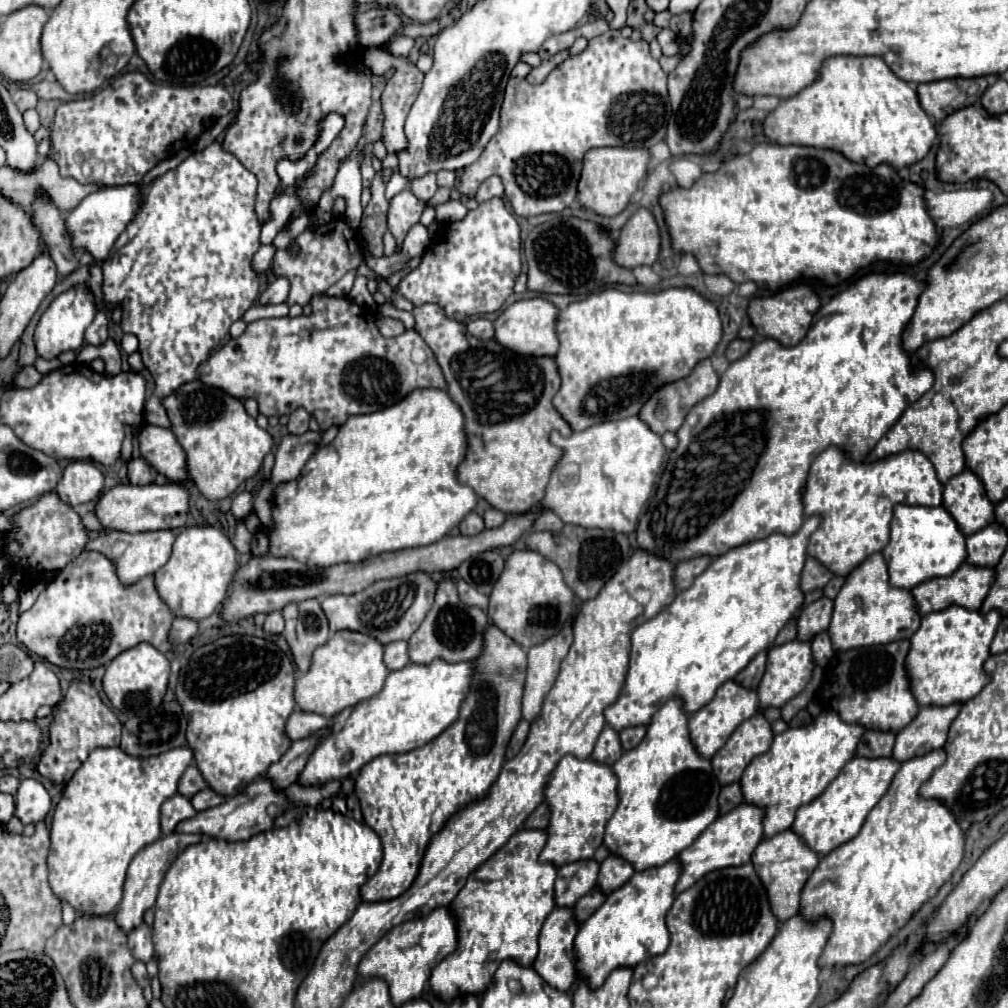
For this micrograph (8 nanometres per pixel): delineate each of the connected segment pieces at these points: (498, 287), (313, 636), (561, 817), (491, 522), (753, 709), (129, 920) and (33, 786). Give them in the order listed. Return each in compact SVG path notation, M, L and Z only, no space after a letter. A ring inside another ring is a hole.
M493 198L489 202L479 204L479 208L469 210L463 220L445 224L443 232L441 232L441 240L437 236L437 240L431 242L431 246L427 248L427 252L421 260L421 266L417 270L409 272L409 276L405 276L399 282L397 292L403 294L407 300L411 300L415 306L421 306L425 302L435 302L435 304L443 306L443 310L449 318L455 318L459 322L467 322L469 318L473 318L477 314L497 312L503 306L503 302L511 296L515 278L521 272L519 250L521 250L519 224L517 224L515 216L511 212L507 212L503 200Z
M303 600L297 606L299 606L299 618L295 628L293 656L295 656L295 664L299 672L305 674L311 666L313 650L325 644L329 638L329 626L319 606L319 600Z
M565 756L551 774L551 780L545 788L545 798L551 806L551 822L547 826L549 838L539 860L563 866L569 862L593 858L595 850L603 844L605 826L619 804L617 776L613 774L613 768L593 760Z
M489 508L485 514L483 514L483 520L485 520L485 526L487 528L497 528L503 524L505 520L505 514L501 510L495 510L495 508Z
M727 680L725 684L721 684L715 692L715 698L705 704L701 710L693 712L689 716L689 732L691 732L691 742L695 744L697 752L703 758L711 758L729 738L729 734L733 734L733 730L745 720L751 718L753 714L759 712L759 698L755 690L743 688L739 682L735 680Z
M171 832L163 838L159 838L157 842L145 846L143 850L139 850L139 854L133 858L133 862L129 864L129 870L127 870L127 880L125 880L125 888L123 888L123 900L119 904L119 910L117 910L117 916L115 916L115 922L125 930L133 930L135 926L139 926L143 922L143 914L155 904L155 898L157 898L157 890L159 890L159 884L167 872L167 868L171 866L171 862L191 844L197 844L201 842L203 836L201 834L177 834L177 832Z
M29 778L21 782L19 792L15 794L15 816L23 824L35 824L45 820L51 810L51 796L41 782Z

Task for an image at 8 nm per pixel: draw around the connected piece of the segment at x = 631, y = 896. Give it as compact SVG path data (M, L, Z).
M673 858L663 866L635 872L633 878L625 882L625 886L613 890L613 894L605 898L603 906L583 922L575 938L577 970L581 978L589 980L591 988L599 988L615 968L633 968L653 956L663 954L669 948L669 928L665 926L665 914L669 912L669 906L673 906L679 876L679 858Z

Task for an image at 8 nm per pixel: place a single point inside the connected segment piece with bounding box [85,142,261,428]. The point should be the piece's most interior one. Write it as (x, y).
(181, 272)

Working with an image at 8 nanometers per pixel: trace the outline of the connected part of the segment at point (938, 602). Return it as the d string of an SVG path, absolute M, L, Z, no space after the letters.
M961 564L959 570L955 570L951 576L945 576L945 578L931 578L927 582L921 582L919 586L913 588L913 596L917 600L917 606L919 606L919 612L921 616L923 614L929 614L929 606L927 602L931 604L933 612L935 610L943 610L947 606L963 606L967 610L979 610L987 592L991 590L991 584L993 584L993 578L995 578L995 568L987 568L987 566L975 566L975 564Z

